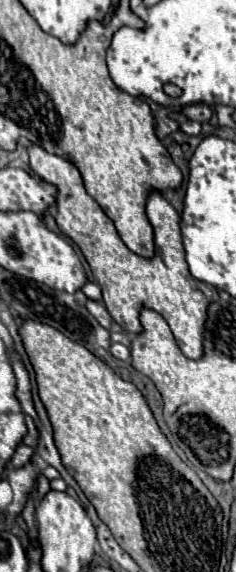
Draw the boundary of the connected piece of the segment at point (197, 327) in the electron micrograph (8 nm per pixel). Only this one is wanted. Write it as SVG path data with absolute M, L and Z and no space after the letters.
M32 144L30 146L30 166L32 170L46 182L58 186L58 216L56 222L72 242L78 244L96 282L102 288L104 304L110 316L132 334L142 332L140 324L140 310L150 308L164 316L170 324L174 338L184 352L186 358L198 360L204 354L204 324L208 306L218 300L218 290L206 282L194 280L190 270L186 268L186 252L182 248L182 234L180 234L180 216L178 212L164 200L160 192L152 192L146 204L148 220L154 228L156 240L156 256L152 260L144 260L128 250L128 246L118 236L112 220L104 214L104 210L96 204L96 200L86 192L82 184L82 176L74 164L60 156L48 154L44 148Z

